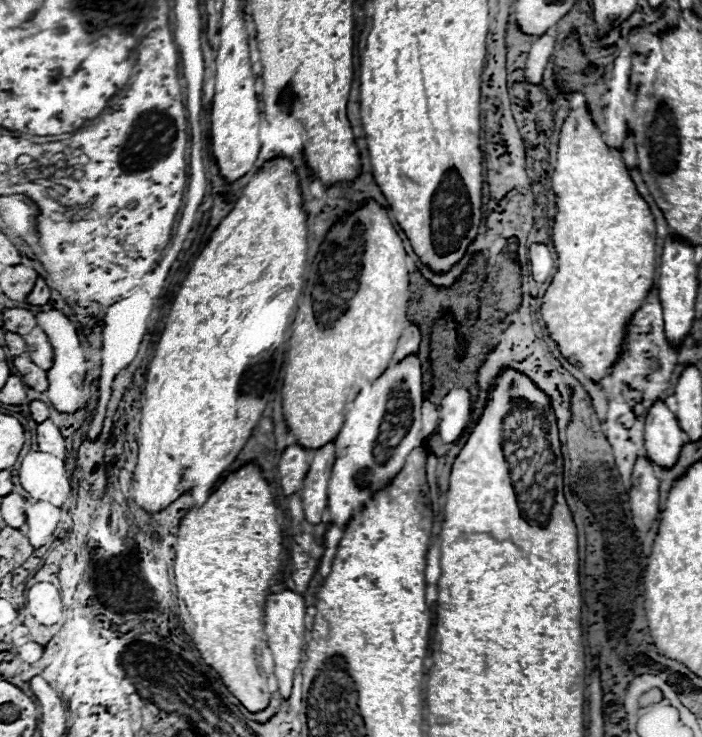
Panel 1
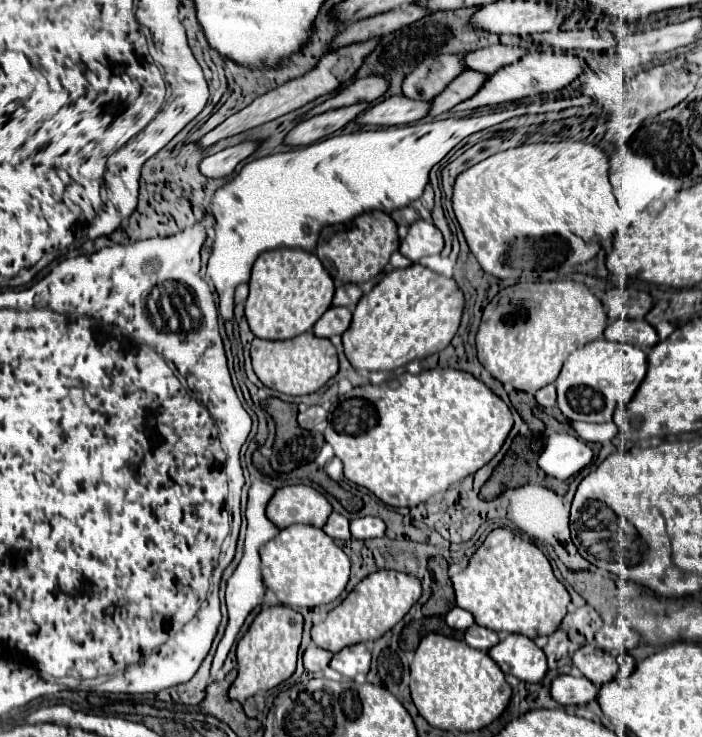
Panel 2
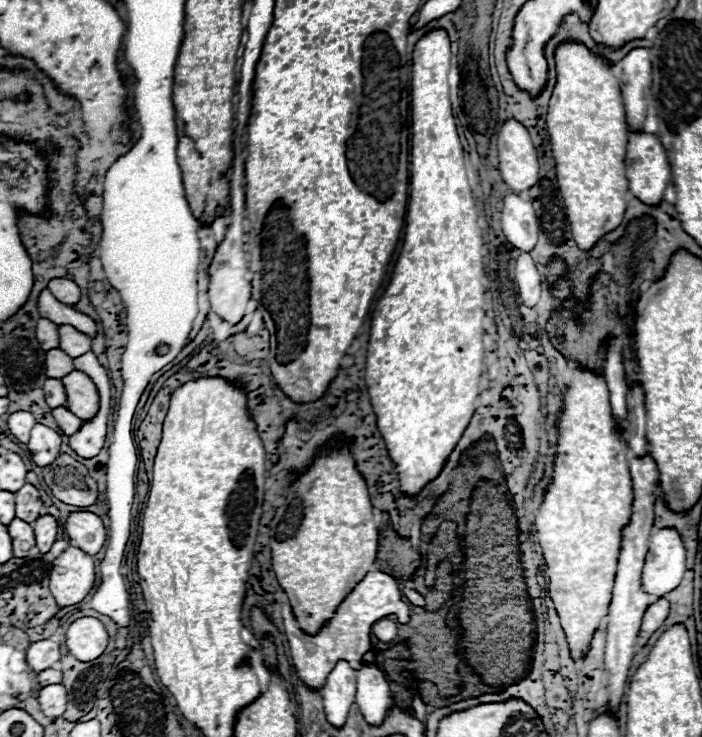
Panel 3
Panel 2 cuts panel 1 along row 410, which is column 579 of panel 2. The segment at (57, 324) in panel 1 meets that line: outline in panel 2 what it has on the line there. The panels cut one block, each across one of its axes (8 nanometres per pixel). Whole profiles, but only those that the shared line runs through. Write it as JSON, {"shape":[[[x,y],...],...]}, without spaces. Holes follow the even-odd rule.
{"shape":[[[554,50],[524,54],[518,62],[508,64],[508,66],[500,68],[498,72],[494,72],[492,76],[488,76],[486,82],[480,86],[480,90],[472,98],[456,104],[452,108],[452,112],[474,110],[474,108],[488,106],[488,104],[502,104],[502,102],[520,100],[520,98],[532,96],[532,94],[554,92],[554,90],[560,90],[560,88],[568,86],[574,78],[578,78],[582,74],[582,70],[584,70],[584,62],[578,56],[572,56],[572,54],[562,54],[562,52],[554,52]]]}

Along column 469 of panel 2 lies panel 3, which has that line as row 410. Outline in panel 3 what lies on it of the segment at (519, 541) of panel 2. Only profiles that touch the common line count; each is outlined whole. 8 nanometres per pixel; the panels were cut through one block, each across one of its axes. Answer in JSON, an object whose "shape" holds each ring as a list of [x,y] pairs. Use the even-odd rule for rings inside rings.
{"shape":[[[576,368],[572,388],[566,392],[562,408],[564,412],[560,416],[558,450],[554,456],[552,484],[548,486],[544,502],[536,514],[536,536],[546,560],[546,574],[550,580],[548,592],[558,612],[560,626],[566,634],[570,658],[578,660],[588,654],[592,636],[608,616],[618,556],[622,548],[622,530],[624,526],[630,524],[634,490],[632,490],[632,478],[626,460],[628,454],[626,436],[614,430],[610,396],[604,378]]]}

